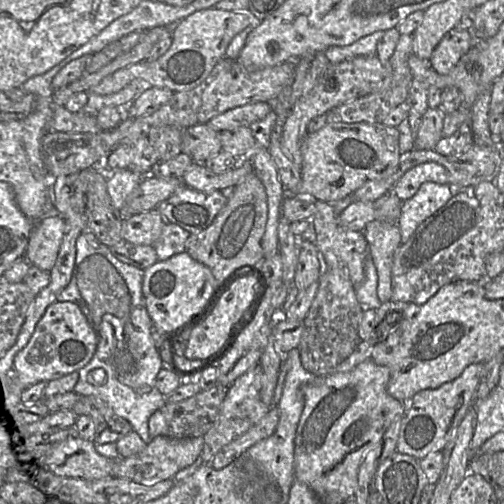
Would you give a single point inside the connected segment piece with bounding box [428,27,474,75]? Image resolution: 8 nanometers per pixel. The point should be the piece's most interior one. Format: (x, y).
(455, 43)

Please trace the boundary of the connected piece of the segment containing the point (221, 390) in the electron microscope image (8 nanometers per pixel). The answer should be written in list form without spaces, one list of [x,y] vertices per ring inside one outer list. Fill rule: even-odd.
[[[216,383],[210,389],[200,390],[185,400],[167,402],[150,416],[148,420],[149,435],[151,438],[165,436],[178,439],[204,436],[219,414],[227,389],[220,383]]]

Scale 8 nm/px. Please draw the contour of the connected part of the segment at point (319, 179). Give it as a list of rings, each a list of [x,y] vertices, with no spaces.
[[[344,123],[326,124],[320,130],[308,133],[302,144],[301,181],[297,193],[314,196],[317,200],[333,203],[352,193],[365,182],[391,174],[399,161],[399,131],[397,127],[383,123]]]

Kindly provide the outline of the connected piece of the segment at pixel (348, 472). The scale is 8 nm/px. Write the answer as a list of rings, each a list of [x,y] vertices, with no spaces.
[[[367,359],[351,371],[317,376],[304,388],[304,408],[294,440],[294,481],[298,480],[305,484],[321,482],[324,487],[336,491],[343,500],[354,497],[359,468],[365,454],[380,441],[393,421],[402,417],[406,411],[406,403],[387,392],[389,379],[388,367]]]

